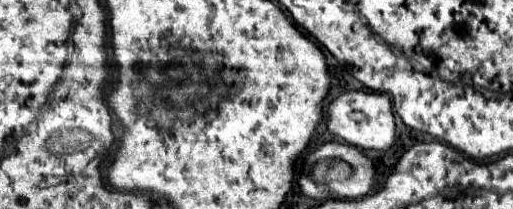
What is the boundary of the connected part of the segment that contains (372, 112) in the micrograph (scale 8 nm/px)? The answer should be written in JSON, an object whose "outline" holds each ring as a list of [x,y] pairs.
{"outline":[[[365,91],[343,93],[329,105],[327,129],[359,149],[385,151],[395,143],[395,117],[393,117],[391,101],[385,93],[365,93]]]}

